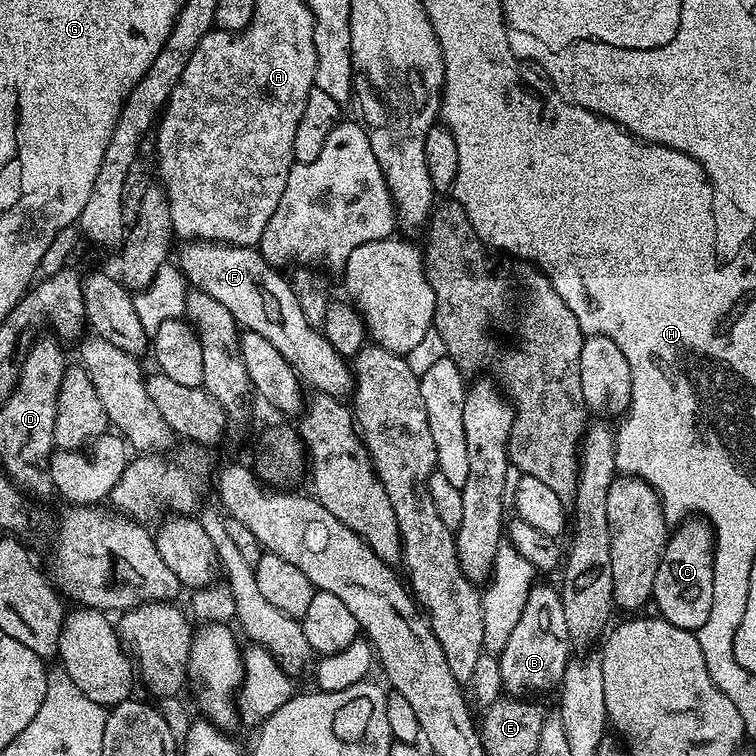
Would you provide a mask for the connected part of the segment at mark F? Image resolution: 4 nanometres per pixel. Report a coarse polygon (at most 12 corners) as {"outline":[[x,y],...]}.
{"outline":[[190,240],[178,267],[262,334],[313,393],[351,397],[349,361],[252,246]]}

